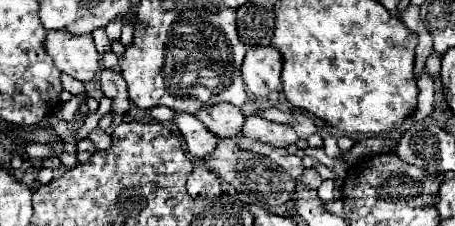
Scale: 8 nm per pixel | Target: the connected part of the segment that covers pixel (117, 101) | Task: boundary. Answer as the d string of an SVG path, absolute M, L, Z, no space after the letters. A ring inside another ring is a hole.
M105 67L99 73L99 81L101 81L103 93L113 99L113 113L123 115L131 107L131 103L127 99L127 89L125 89L125 83L123 83L121 73Z

